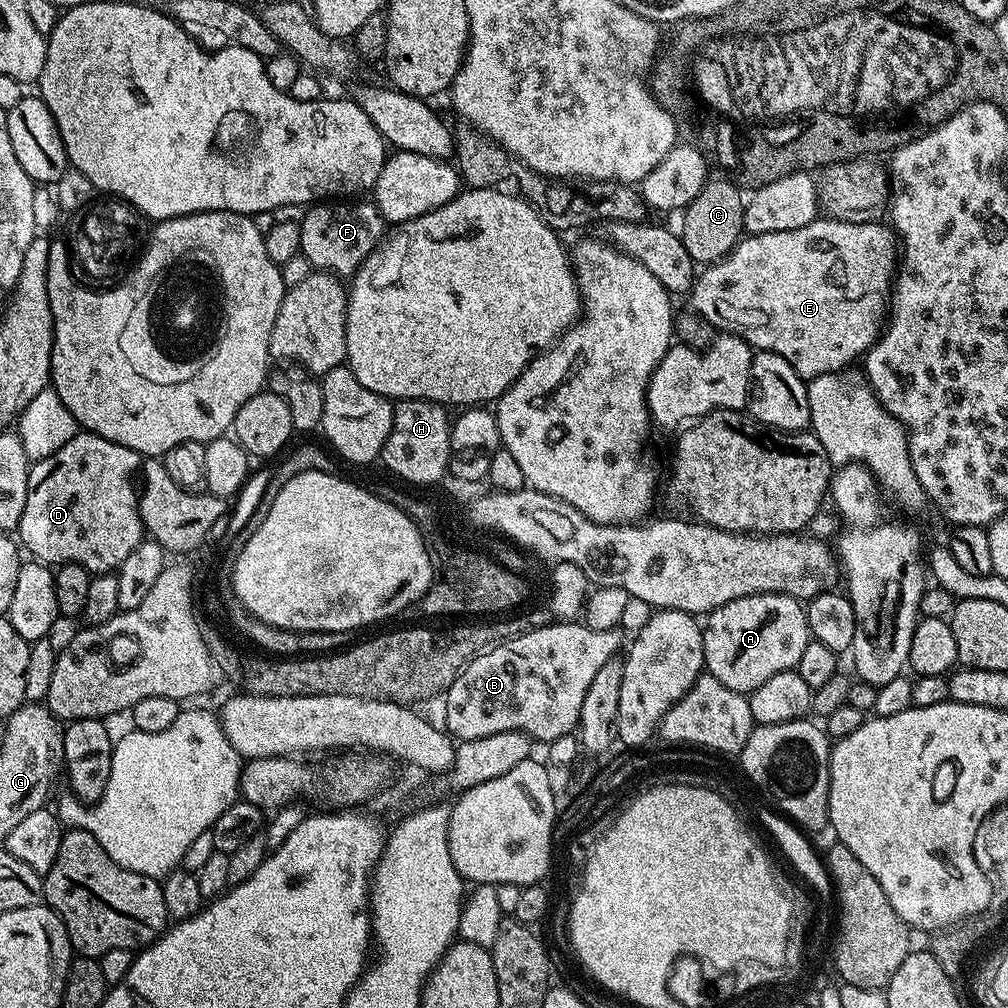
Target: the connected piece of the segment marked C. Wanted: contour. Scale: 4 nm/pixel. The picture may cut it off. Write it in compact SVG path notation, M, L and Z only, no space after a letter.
M709 179L704 189L683 209L684 225L678 228L678 235L684 241L686 254L696 261L697 265L707 266L718 260L724 259L745 235L744 230L744 205L745 197L740 197L737 185L731 179Z

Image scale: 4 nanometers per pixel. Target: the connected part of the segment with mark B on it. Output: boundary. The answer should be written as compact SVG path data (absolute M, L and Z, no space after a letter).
M553 622L498 646L490 654L474 658L443 697L443 723L447 731L460 742L503 731L524 732L536 742L551 742L569 735L580 723L582 702L586 690L590 690L590 682L594 682L594 674L619 653L616 652L620 648L618 633L610 629L592 630L583 622Z

